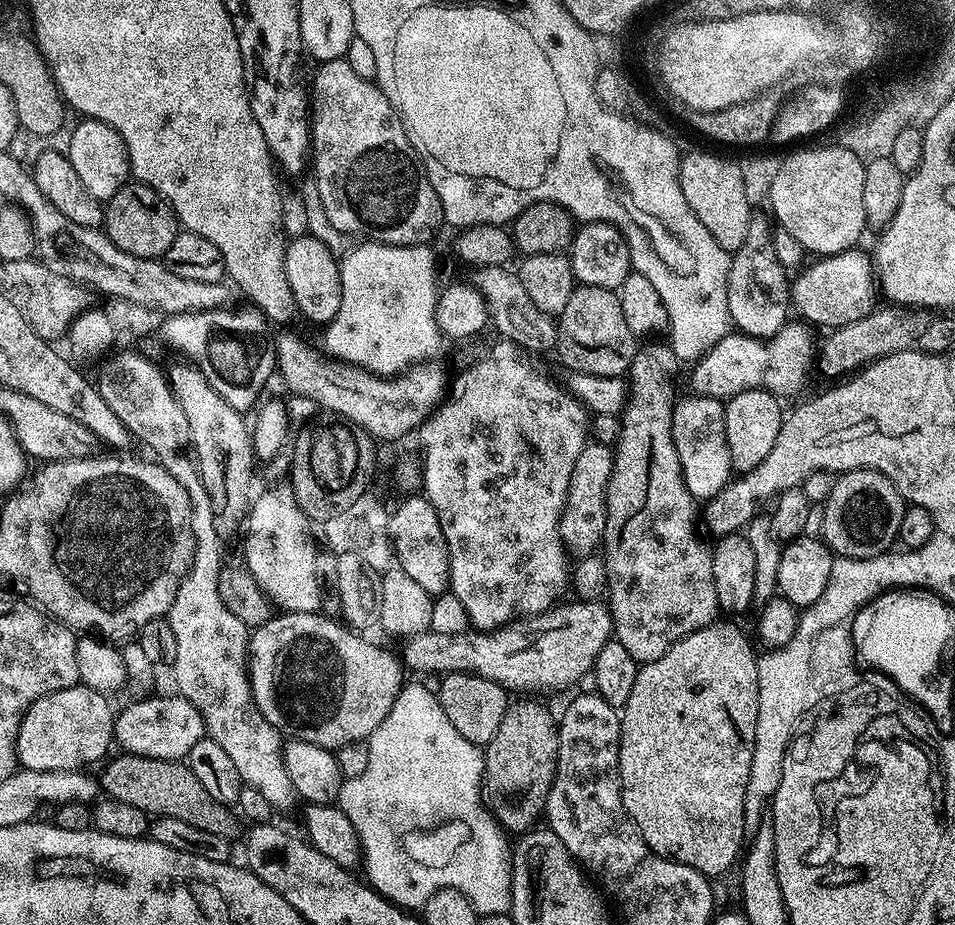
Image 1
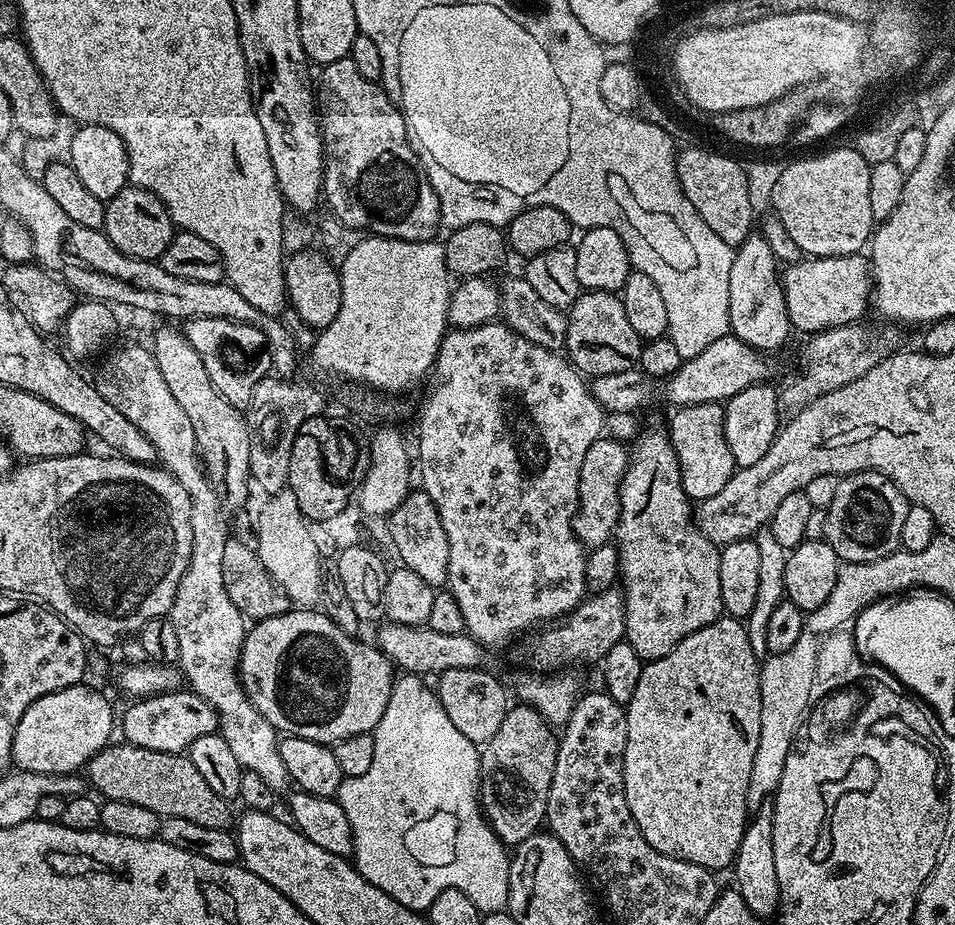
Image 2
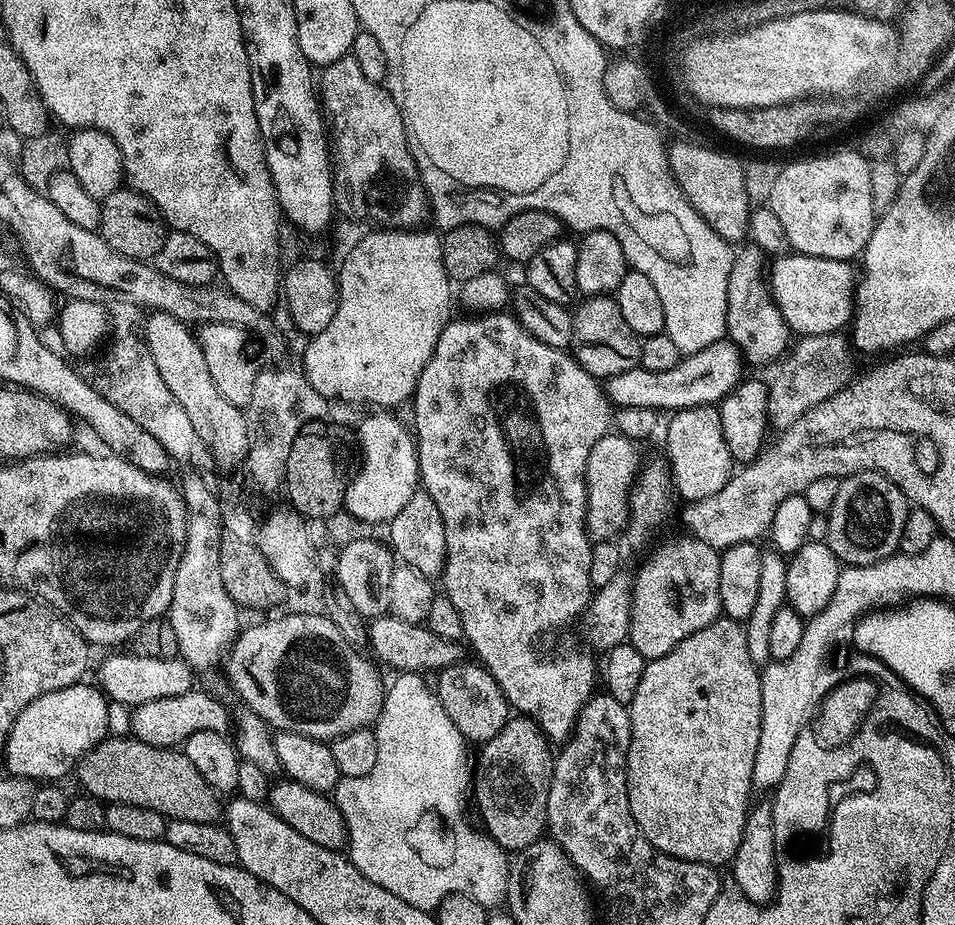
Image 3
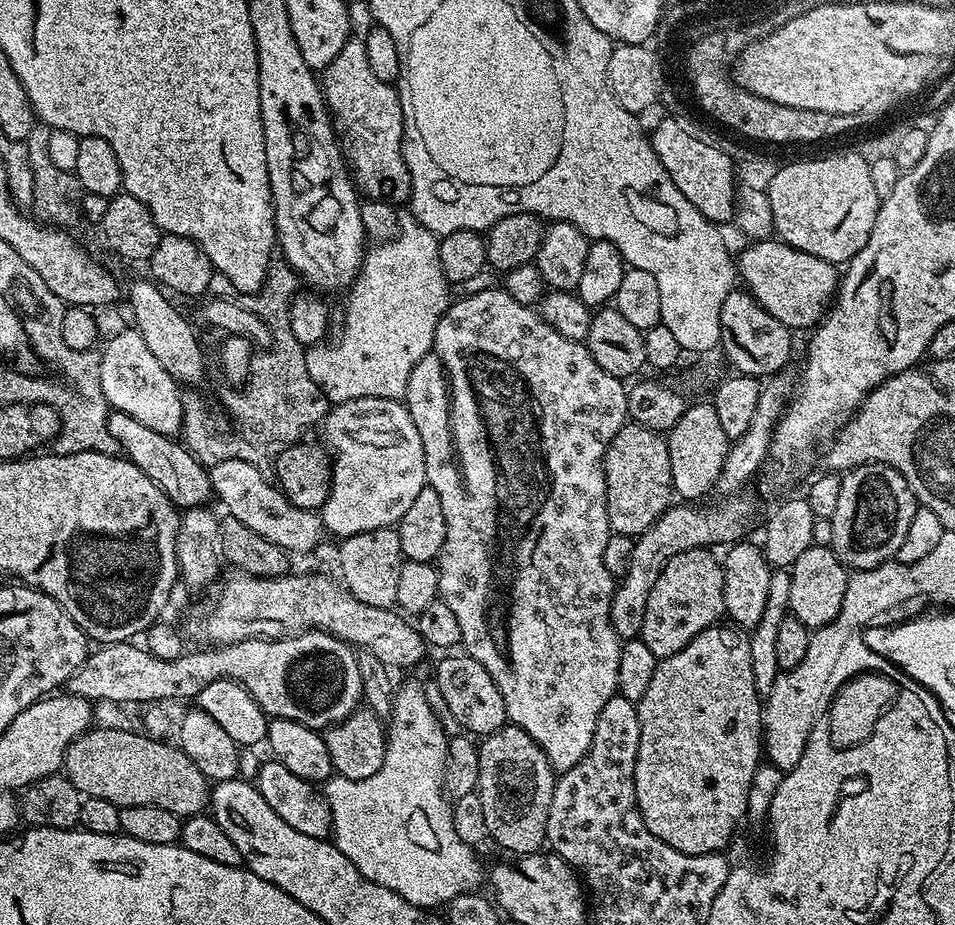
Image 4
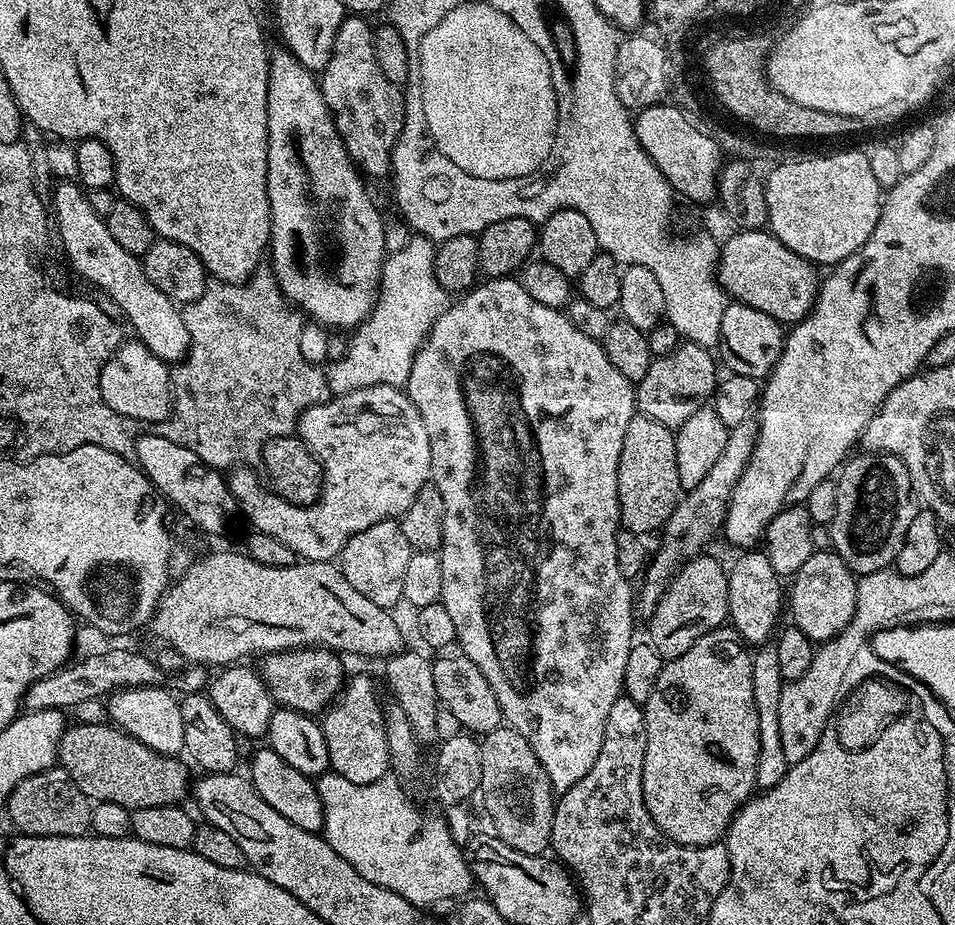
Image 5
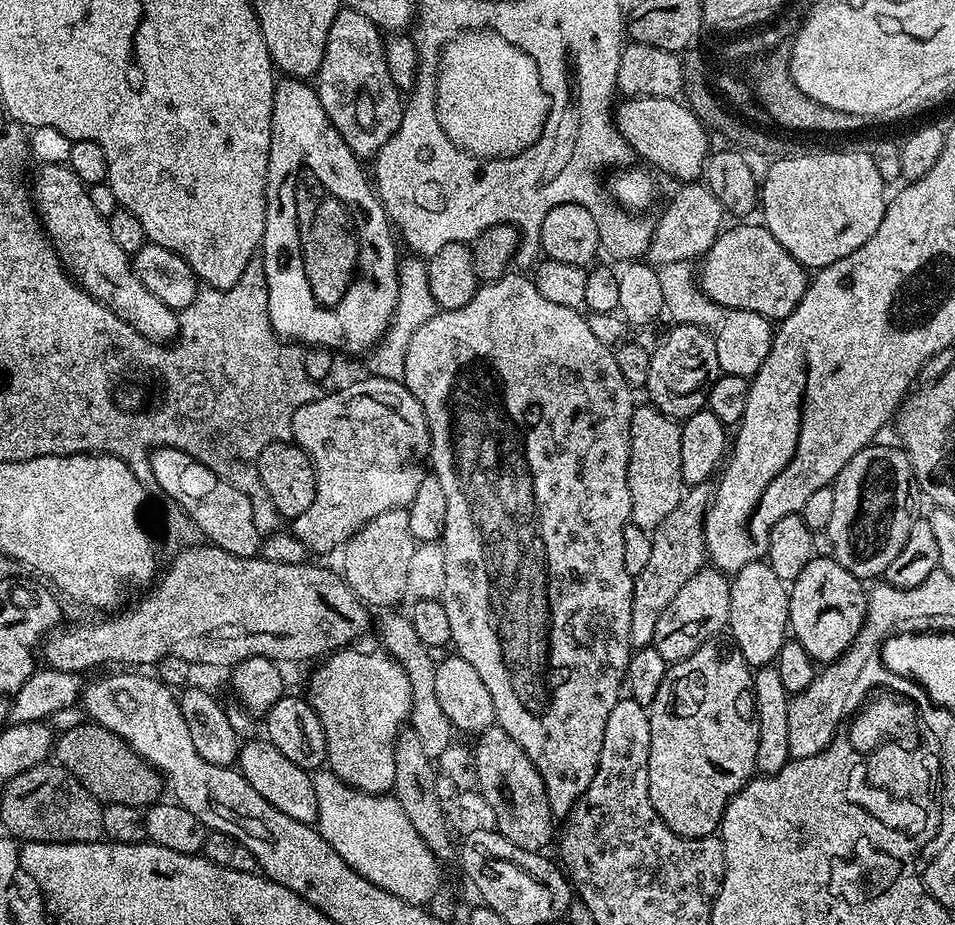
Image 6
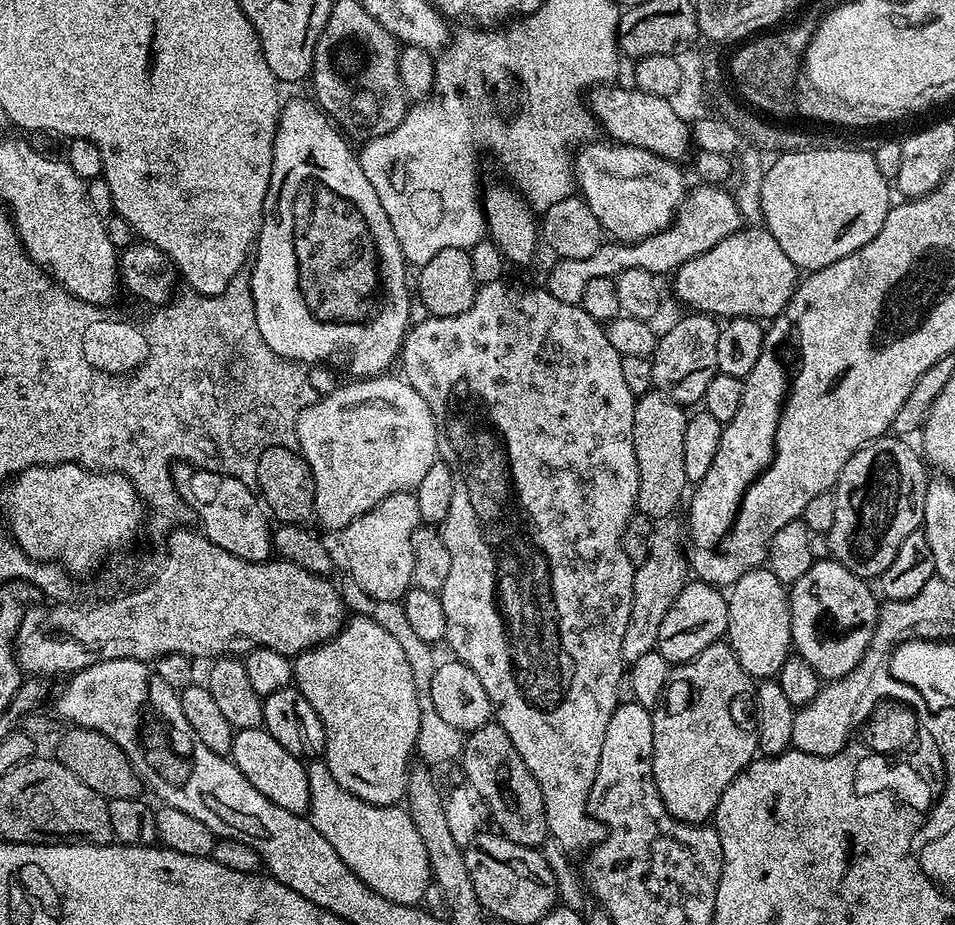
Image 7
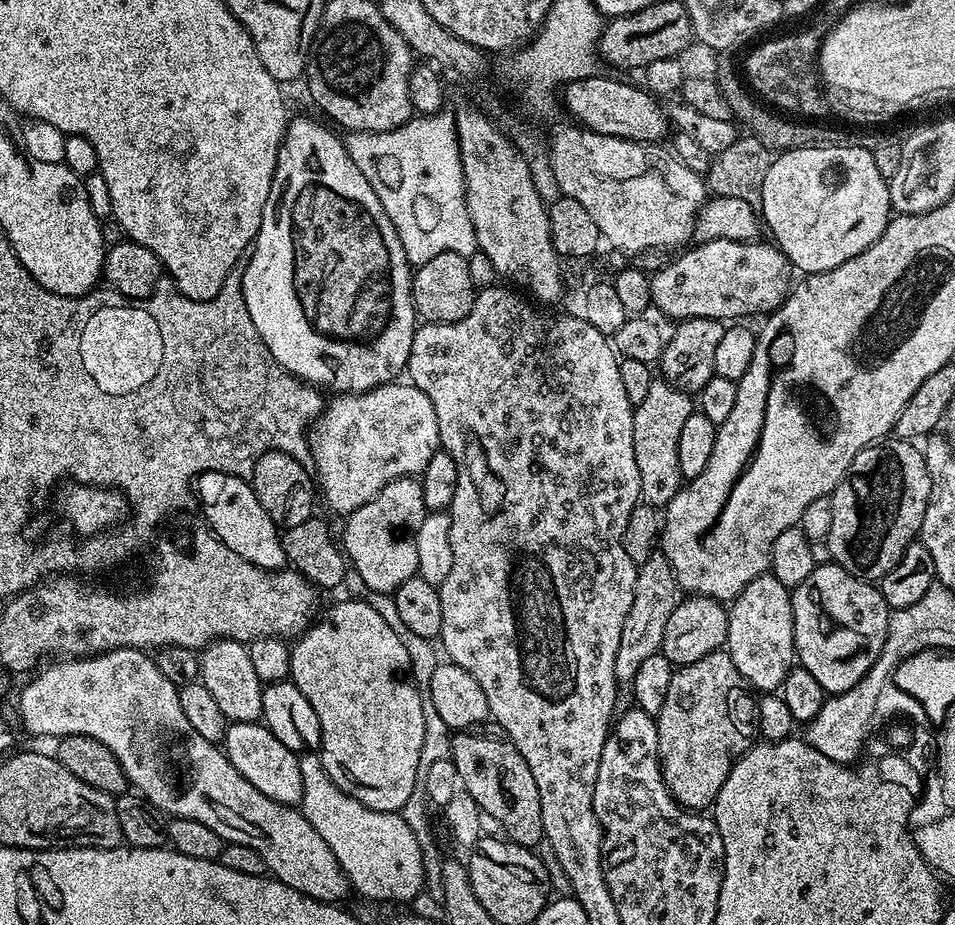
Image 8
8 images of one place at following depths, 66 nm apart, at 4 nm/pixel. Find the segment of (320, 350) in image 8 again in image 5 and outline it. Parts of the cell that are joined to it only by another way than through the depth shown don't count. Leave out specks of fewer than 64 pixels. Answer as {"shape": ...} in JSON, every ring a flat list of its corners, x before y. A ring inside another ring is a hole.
{"shape":[[277,48,268,58,266,94,272,272,289,305,300,307,308,318,328,330,355,330,370,315,380,291,380,274,386,257,384,224,375,202,364,189,361,173,348,157,313,69,302,66,287,48]]}

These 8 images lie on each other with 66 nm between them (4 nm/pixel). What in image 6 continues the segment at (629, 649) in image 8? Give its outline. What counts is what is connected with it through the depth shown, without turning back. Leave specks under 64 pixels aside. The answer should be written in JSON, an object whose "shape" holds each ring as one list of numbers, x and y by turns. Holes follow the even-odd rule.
{"shape":[[711,483,691,485,675,510,660,525,651,529,650,559,646,561,642,574,634,577,632,585,630,638,633,649,651,645,658,618,662,618,662,610,666,610,674,594,678,594,678,590,682,590,682,586,686,586,686,582,690,582,690,578,705,567,708,547,704,541,704,515,708,513,713,495]]}

